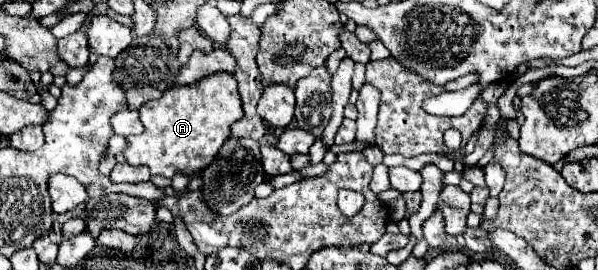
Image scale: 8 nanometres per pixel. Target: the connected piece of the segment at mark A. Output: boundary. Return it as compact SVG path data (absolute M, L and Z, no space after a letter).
M219 71L197 83L167 89L163 97L143 103L139 117L145 131L127 139L129 147L123 151L127 163L147 165L153 175L173 177L179 171L195 175L215 159L221 145L229 139L231 125L243 119L243 107L235 77L227 71Z

